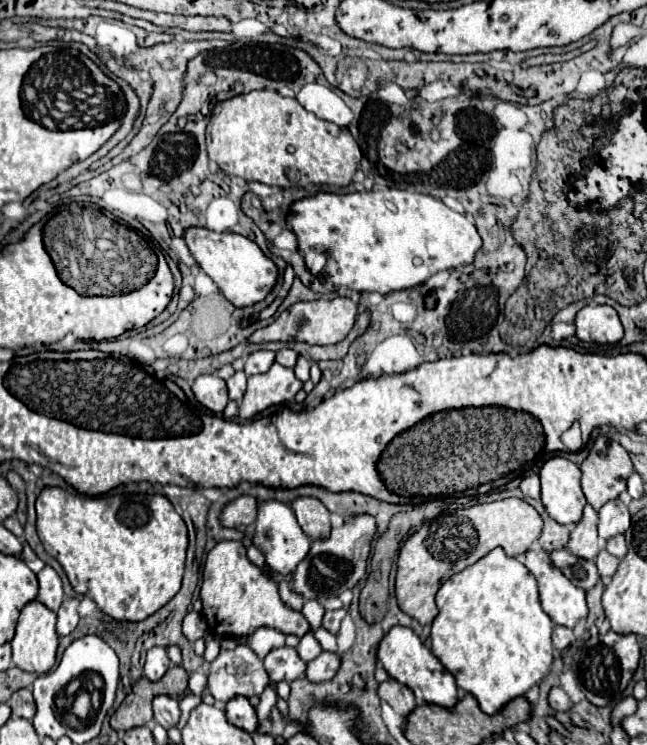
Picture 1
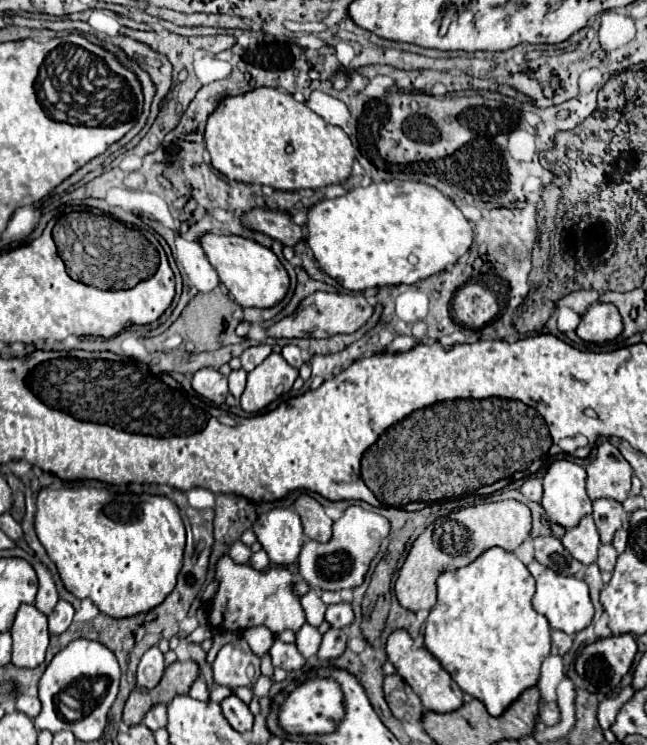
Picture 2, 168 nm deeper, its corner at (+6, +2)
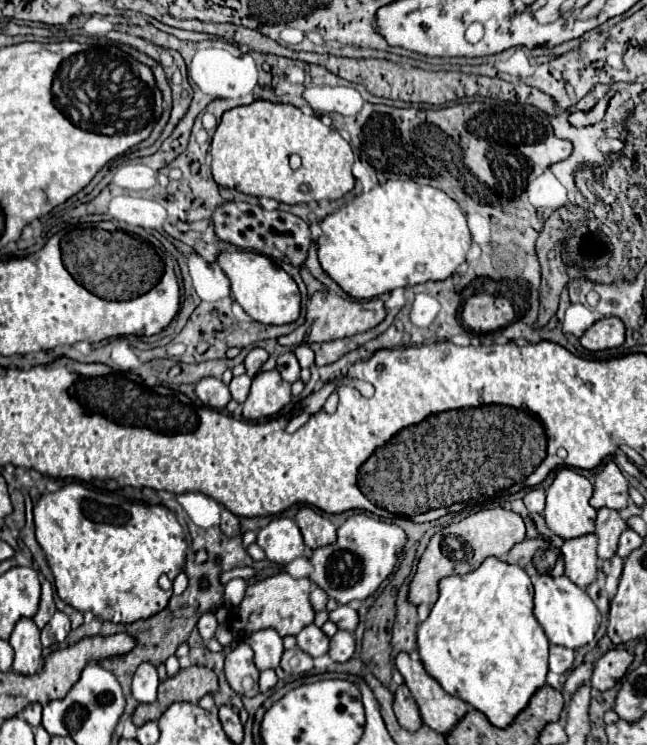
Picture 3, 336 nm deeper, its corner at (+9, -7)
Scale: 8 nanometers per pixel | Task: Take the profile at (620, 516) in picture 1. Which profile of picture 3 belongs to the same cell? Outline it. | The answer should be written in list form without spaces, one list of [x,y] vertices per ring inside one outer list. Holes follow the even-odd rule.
[[[598,509],[596,517],[596,537],[598,537],[598,557],[610,559],[618,549],[618,539],[626,529],[626,521],[614,509]]]

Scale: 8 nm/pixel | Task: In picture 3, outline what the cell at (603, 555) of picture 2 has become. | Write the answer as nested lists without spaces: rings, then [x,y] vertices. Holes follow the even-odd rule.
[[[614,555],[614,557],[606,559],[606,561],[602,561],[602,571],[604,571],[606,575],[620,577],[622,567],[624,567],[624,559],[622,559],[622,557],[618,557],[618,555]]]

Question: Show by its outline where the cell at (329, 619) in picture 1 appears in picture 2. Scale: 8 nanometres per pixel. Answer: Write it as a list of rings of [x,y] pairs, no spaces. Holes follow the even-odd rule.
[[[339,602],[339,604],[327,606],[325,620],[331,624],[331,628],[345,628],[345,626],[349,626],[349,624],[353,622],[353,610],[351,610],[351,604]]]

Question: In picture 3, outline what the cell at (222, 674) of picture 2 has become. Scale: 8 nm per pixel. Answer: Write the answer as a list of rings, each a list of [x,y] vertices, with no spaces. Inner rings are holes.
[[[238,643],[238,645],[226,655],[226,665],[224,665],[224,669],[226,669],[226,679],[228,679],[230,687],[232,687],[236,693],[240,693],[240,695],[248,695],[248,693],[244,693],[244,689],[242,689],[242,679],[244,679],[246,675],[250,675],[254,681],[258,681],[258,675],[260,675],[260,671],[258,671],[256,665],[254,665],[254,651],[252,651],[252,647],[250,647],[248,643]]]

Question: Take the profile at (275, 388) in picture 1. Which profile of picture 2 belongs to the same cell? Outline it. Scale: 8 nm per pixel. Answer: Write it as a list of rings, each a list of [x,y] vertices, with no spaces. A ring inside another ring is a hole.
[[[273,352],[253,372],[247,374],[247,386],[241,394],[241,408],[247,414],[261,412],[277,398],[277,386],[289,392],[297,376],[297,368],[289,366],[281,354]]]

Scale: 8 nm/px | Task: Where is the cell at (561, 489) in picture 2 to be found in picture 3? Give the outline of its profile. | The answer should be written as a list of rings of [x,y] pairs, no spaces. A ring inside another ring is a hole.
[[[560,469],[552,481],[552,485],[546,491],[546,509],[544,509],[544,519],[546,525],[552,533],[556,533],[562,539],[574,539],[574,537],[582,537],[588,533],[594,533],[594,521],[596,521],[596,509],[588,503],[590,497],[594,493],[592,483],[576,473],[574,469]]]

